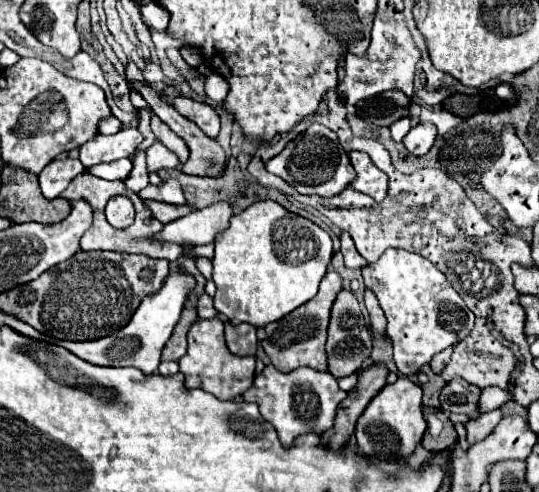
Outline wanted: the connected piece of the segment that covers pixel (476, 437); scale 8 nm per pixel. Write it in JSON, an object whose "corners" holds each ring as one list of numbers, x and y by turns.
{"corners":[[496,409,496,411,480,415,478,419,470,419,468,423,464,423,466,433,468,433,468,443,474,445,474,443,486,439,490,435,490,431,498,425,500,419,502,419,502,411]]}

